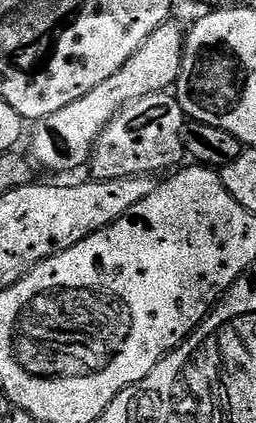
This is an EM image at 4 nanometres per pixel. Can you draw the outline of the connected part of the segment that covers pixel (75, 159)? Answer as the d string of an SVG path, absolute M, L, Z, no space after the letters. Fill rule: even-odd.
M170 20L158 27L149 38L97 90L89 90L85 98L77 98L77 102L69 102L69 106L61 106L57 114L49 114L44 120L38 121L35 128L30 129L31 152L29 156L36 165L39 164L47 172L75 172L79 167L86 165L91 158L91 151L95 149L95 143L105 126L127 105L145 98L149 94L166 92L179 79L181 62L183 61L184 29Z

